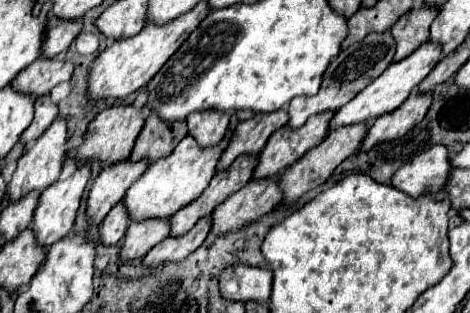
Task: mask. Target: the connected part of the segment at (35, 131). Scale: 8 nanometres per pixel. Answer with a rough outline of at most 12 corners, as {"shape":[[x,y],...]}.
{"shape":[[49,96],[35,98],[35,118],[21,142],[39,138],[57,118]]}

